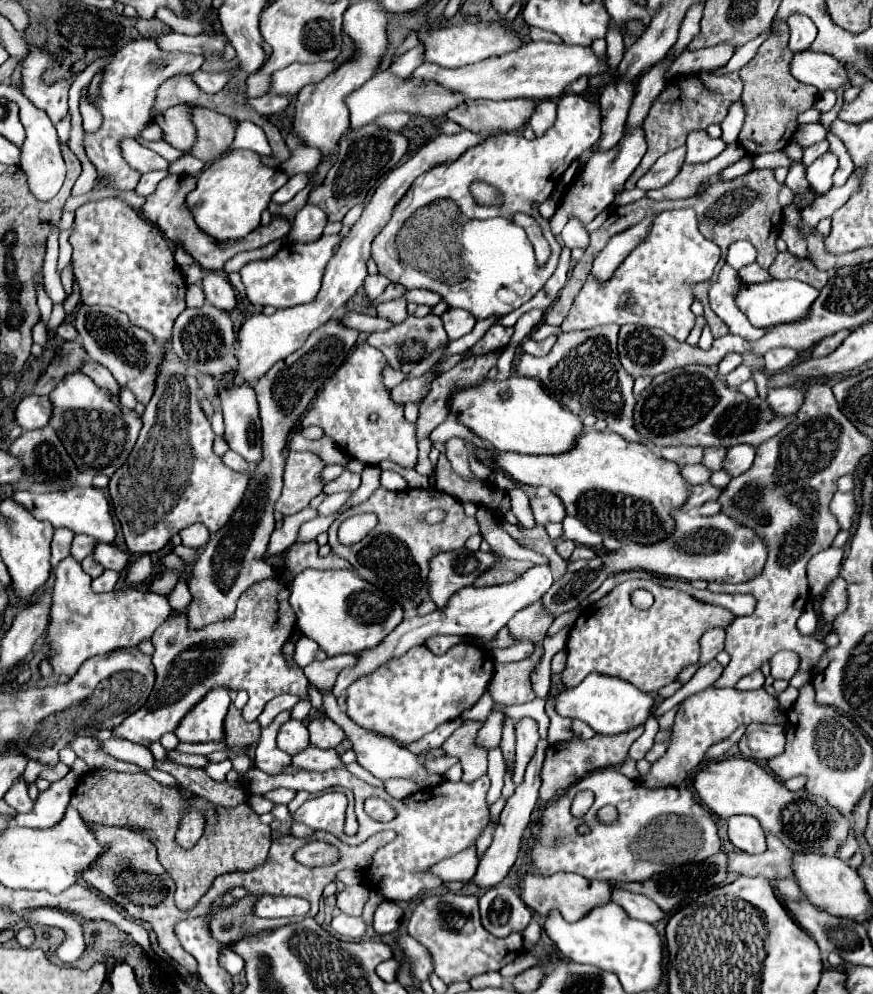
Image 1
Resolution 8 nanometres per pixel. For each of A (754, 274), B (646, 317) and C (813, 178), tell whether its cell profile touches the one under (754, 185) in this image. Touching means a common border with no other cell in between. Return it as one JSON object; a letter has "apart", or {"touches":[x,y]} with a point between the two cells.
{"A":{"touches":[761,266]},"B":{"touches":[707,237]},"C":"apart"}

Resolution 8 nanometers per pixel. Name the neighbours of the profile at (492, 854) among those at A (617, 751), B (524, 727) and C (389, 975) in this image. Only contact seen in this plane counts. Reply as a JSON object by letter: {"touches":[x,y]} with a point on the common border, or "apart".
{"A":{"touches":[540,772]},"B":{"touches":[528,762]},"C":"apart"}

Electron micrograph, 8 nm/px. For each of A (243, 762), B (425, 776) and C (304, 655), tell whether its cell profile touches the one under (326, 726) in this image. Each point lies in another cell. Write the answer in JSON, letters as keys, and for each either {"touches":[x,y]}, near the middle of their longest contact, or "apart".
{"A":"apart","B":{"touches":[336,723]},"C":"apart"}

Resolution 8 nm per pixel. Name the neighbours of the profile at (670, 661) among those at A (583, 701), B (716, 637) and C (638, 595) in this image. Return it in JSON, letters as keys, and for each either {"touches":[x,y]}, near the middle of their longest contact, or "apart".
{"A":{"touches":[614,677]},"B":{"touches":[702,635]},"C":{"touches":[639,607]}}

